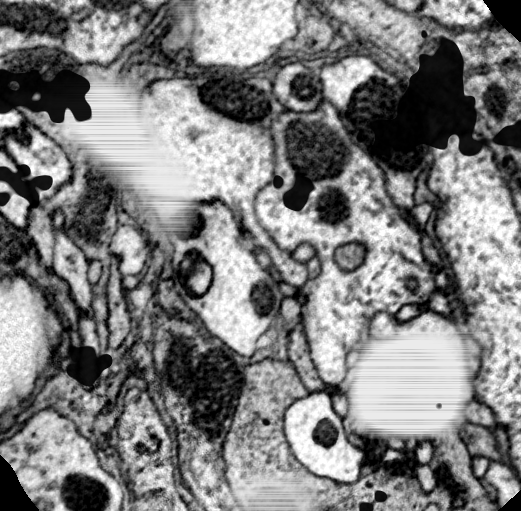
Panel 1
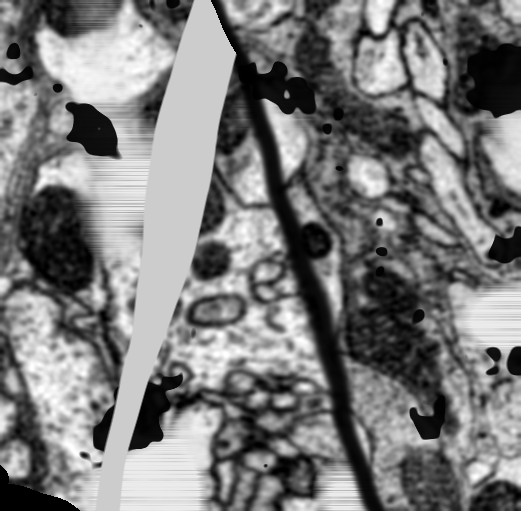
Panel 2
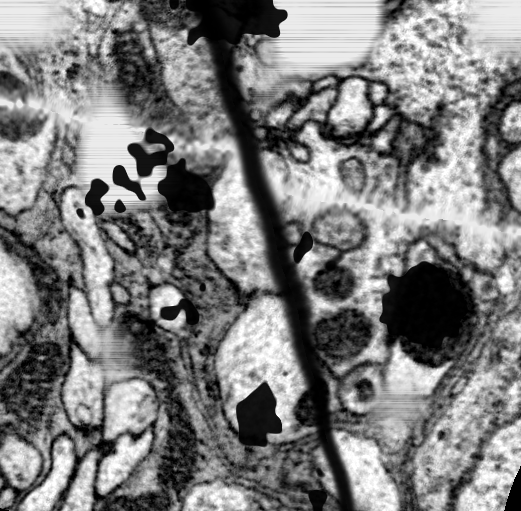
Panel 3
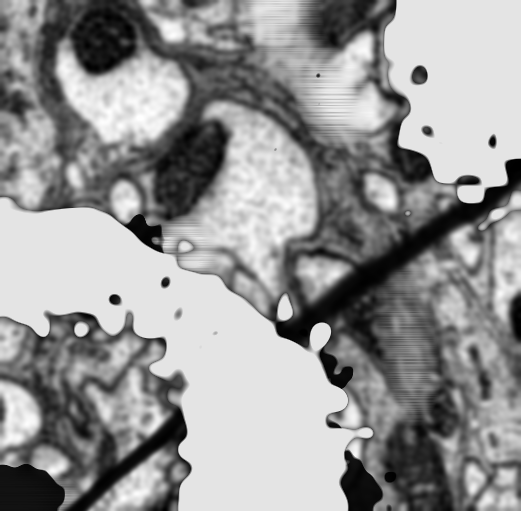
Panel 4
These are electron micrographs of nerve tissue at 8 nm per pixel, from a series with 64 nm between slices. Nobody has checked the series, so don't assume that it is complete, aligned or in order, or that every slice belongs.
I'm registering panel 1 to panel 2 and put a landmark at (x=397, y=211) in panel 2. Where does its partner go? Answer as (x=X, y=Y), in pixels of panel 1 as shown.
(x=128, y=296)

